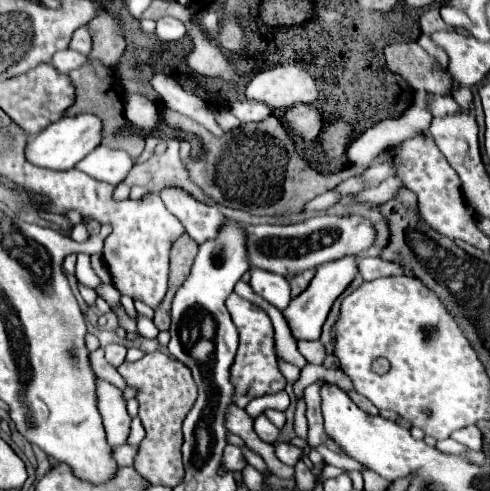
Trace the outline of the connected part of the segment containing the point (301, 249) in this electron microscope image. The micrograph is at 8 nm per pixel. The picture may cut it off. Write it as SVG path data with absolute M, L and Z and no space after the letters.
M320 214L296 224L260 224L248 226L248 260L250 266L264 268L276 274L298 274L308 268L316 268L324 262L338 260L342 256L366 252L376 238L374 224L360 214Z

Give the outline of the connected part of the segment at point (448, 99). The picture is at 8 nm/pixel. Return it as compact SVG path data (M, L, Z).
M434 96L432 100L428 100L428 106L432 110L434 116L444 116L444 114L454 114L458 110L462 110L452 96Z

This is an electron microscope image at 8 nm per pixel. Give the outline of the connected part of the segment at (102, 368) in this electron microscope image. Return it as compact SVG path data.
M98 348L96 352L90 354L90 362L92 362L92 368L94 368L94 372L96 372L96 376L98 376L100 380L108 380L110 384L114 384L116 388L124 391L127 387L124 378L116 372L116 368L114 368L112 364L106 362L106 358L104 358L104 350L102 350L102 348Z

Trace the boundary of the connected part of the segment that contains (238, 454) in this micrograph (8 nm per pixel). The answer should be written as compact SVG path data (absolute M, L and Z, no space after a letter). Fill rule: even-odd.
M226 446L224 456L222 456L222 464L220 464L220 474L240 472L244 466L246 466L246 460L242 456L242 450L236 446Z

